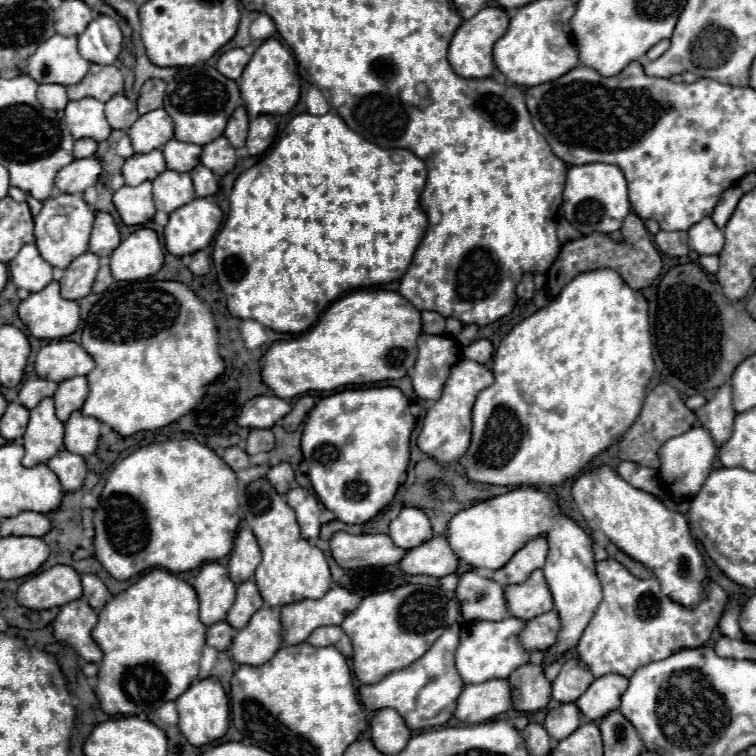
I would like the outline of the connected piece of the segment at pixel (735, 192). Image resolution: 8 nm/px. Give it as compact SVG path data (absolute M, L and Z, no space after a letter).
M738 185L728 187L728 191L724 191L720 203L716 205L716 209L714 209L714 213L712 213L712 219L714 219L714 223L716 223L718 227L724 227L724 225L726 225L726 221L730 219L732 211L736 209L736 203L740 201L742 195L744 195L744 191L742 191Z

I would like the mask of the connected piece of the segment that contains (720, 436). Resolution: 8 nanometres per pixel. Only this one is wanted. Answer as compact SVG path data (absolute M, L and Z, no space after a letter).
M728 383L722 385L716 395L696 411L696 417L700 425L712 433L714 441L722 445L732 435L736 417L736 411L732 407L732 387Z

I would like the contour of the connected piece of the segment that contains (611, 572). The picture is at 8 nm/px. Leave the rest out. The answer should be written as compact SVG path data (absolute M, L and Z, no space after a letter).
M616 559L600 561L596 569L604 599L578 641L580 659L590 667L594 677L602 677L606 673L630 677L636 669L656 659L666 659L678 649L702 647L718 625L728 601L722 587L710 579L704 583L704 599L696 607L684 607L662 595L656 577L638 579Z

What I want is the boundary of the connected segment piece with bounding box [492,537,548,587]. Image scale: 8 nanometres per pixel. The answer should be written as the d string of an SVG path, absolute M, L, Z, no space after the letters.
M536 537L530 543L526 543L520 551L516 551L514 557L504 567L496 569L492 579L496 583L500 583L502 587L524 583L524 579L528 579L528 575L532 575L532 571L544 567L546 553L548 553L546 539Z

